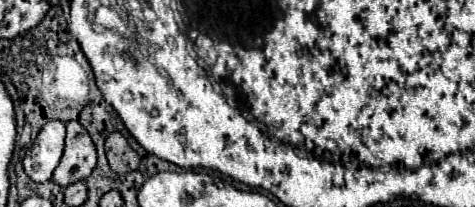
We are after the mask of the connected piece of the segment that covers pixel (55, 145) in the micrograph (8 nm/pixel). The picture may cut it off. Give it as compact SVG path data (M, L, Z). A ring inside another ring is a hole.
M48 121L24 157L24 171L32 181L44 183L52 179L56 165L64 151L66 125L62 121Z

